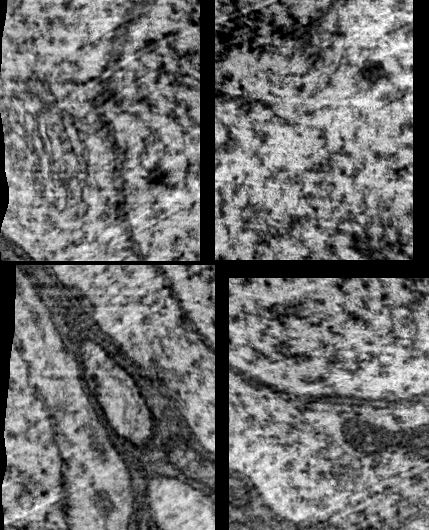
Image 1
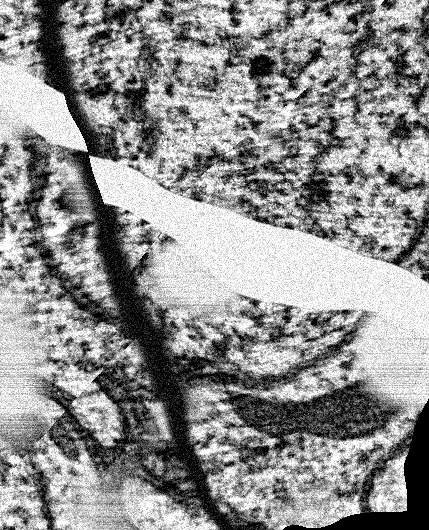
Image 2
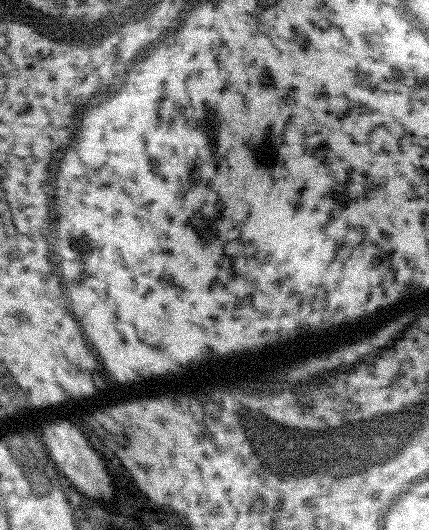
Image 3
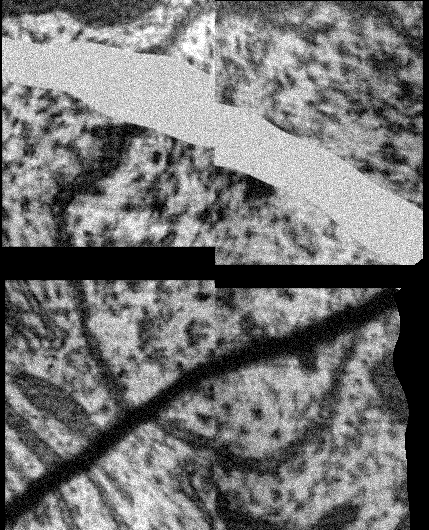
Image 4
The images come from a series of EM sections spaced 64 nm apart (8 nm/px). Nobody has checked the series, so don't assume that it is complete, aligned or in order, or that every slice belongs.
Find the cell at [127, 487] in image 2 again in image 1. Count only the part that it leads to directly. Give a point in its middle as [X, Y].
[178, 510]

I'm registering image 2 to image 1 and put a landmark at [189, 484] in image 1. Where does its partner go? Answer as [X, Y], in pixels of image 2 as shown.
[146, 477]

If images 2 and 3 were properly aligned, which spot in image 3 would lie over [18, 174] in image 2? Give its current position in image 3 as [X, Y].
[30, 210]

